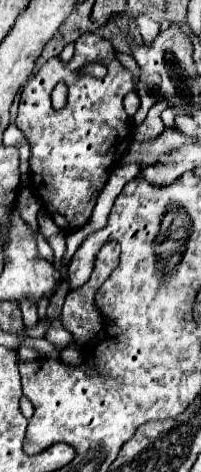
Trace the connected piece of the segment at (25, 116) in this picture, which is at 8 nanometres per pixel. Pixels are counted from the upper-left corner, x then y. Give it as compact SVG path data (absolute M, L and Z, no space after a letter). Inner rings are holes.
M84 35L76 41L74 57L68 65L64 65L58 57L52 57L28 81L20 95L16 127L26 135L32 149L30 185L38 191L42 205L64 235L68 235L68 231L78 231L90 221L96 197L108 183L110 171L124 157L128 143L132 141L134 127L132 119L124 111L122 99L126 93L134 91L134 75L116 59L114 53L116 51L108 41ZM88 63L102 63L108 69L106 77L96 79L92 75L82 75L80 69ZM58 81L64 81L70 91L68 105L60 111L50 105L50 93Z

